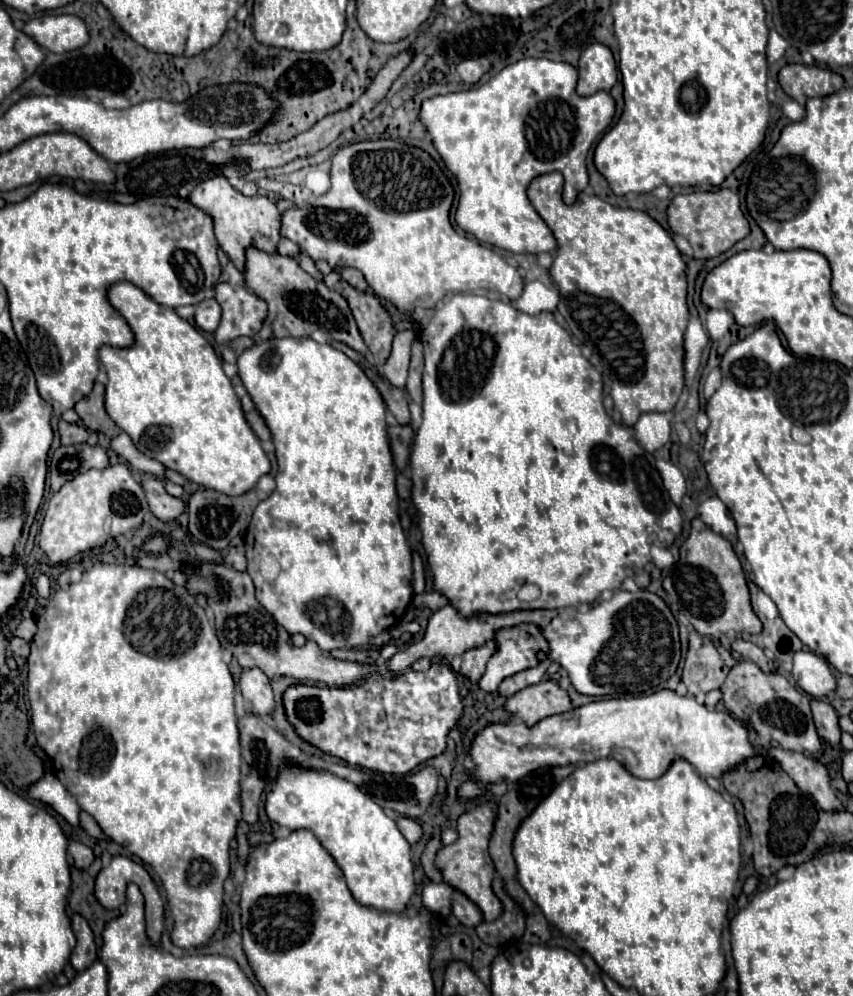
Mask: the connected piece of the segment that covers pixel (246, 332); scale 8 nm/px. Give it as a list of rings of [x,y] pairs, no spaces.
[[[244,282],[216,286],[216,300],[222,306],[222,322],[216,330],[216,342],[226,344],[238,336],[254,336],[266,320],[266,302],[254,296]]]

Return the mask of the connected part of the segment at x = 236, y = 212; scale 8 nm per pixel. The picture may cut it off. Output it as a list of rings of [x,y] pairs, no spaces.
[[[218,174],[216,178],[208,178],[202,184],[198,184],[190,192],[188,200],[212,218],[216,240],[238,270],[244,270],[244,252],[250,244],[260,250],[276,252],[276,244],[280,240],[280,212],[276,204],[270,202],[266,196],[248,198],[240,194],[236,188],[232,188],[226,176]]]

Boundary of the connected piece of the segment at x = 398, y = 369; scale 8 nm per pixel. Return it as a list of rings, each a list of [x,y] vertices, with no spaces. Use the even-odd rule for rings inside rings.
[[[402,330],[402,332],[396,332],[394,336],[394,346],[392,346],[392,354],[390,358],[386,360],[384,364],[384,378],[398,386],[398,388],[404,388],[406,384],[406,378],[408,378],[408,364],[410,364],[410,344],[414,340],[414,330]]]

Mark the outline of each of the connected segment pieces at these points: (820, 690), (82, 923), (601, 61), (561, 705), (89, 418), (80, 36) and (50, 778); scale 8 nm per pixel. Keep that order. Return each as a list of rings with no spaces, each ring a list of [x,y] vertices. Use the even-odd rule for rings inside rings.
[[[800,650],[794,654],[792,676],[794,676],[796,684],[806,694],[810,694],[814,698],[828,696],[836,688],[836,680],[834,680],[834,674],[830,670],[830,664],[814,652]]]
[[[74,914],[72,916],[72,930],[76,934],[76,946],[70,954],[70,964],[74,970],[82,972],[86,970],[92,962],[96,962],[96,944],[94,944],[94,936],[92,936],[92,930],[88,926],[88,922]]]
[[[592,44],[588,46],[578,64],[578,94],[580,96],[592,96],[598,90],[610,92],[612,86],[618,82],[616,62],[608,46],[604,44]]]
[[[544,678],[542,682],[506,698],[504,710],[526,726],[534,726],[542,718],[572,710],[572,702],[570,696],[554,680]]]
[[[96,382],[94,390],[76,404],[76,412],[86,424],[86,428],[90,428],[92,432],[102,432],[108,438],[114,438],[116,434],[120,434],[120,428],[104,410],[104,384],[102,382]]]
[[[42,16],[24,26],[24,32],[50,52],[70,52],[88,42],[88,28],[78,16]]]
[[[44,774],[36,784],[30,786],[28,794],[40,802],[50,804],[60,816],[64,816],[64,820],[72,826],[80,826],[80,806],[76,802],[76,798],[62,788],[62,782],[54,776],[54,774]]]

